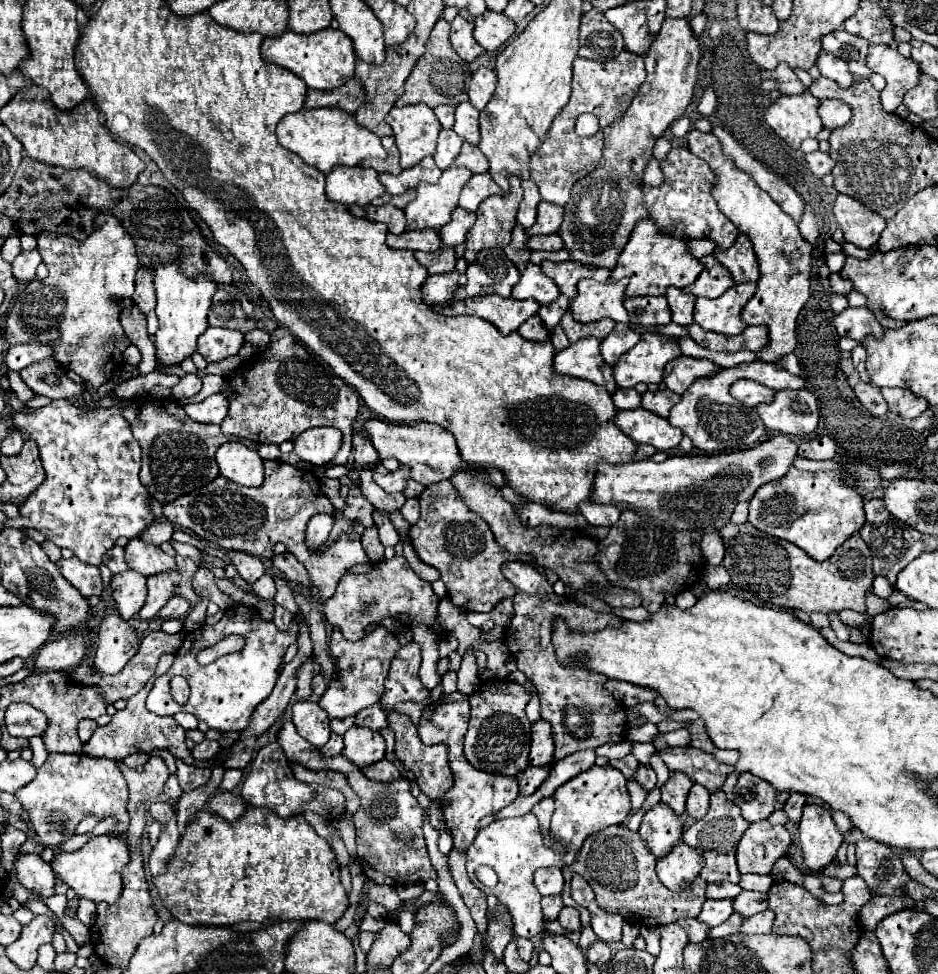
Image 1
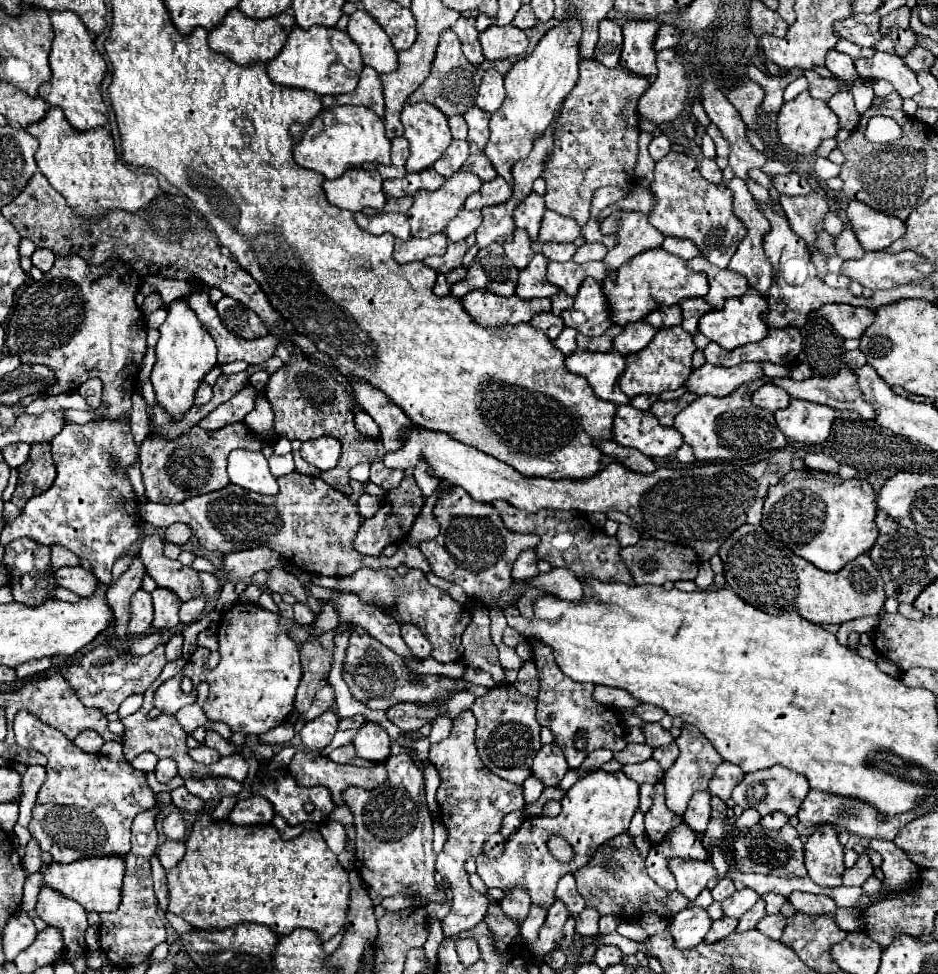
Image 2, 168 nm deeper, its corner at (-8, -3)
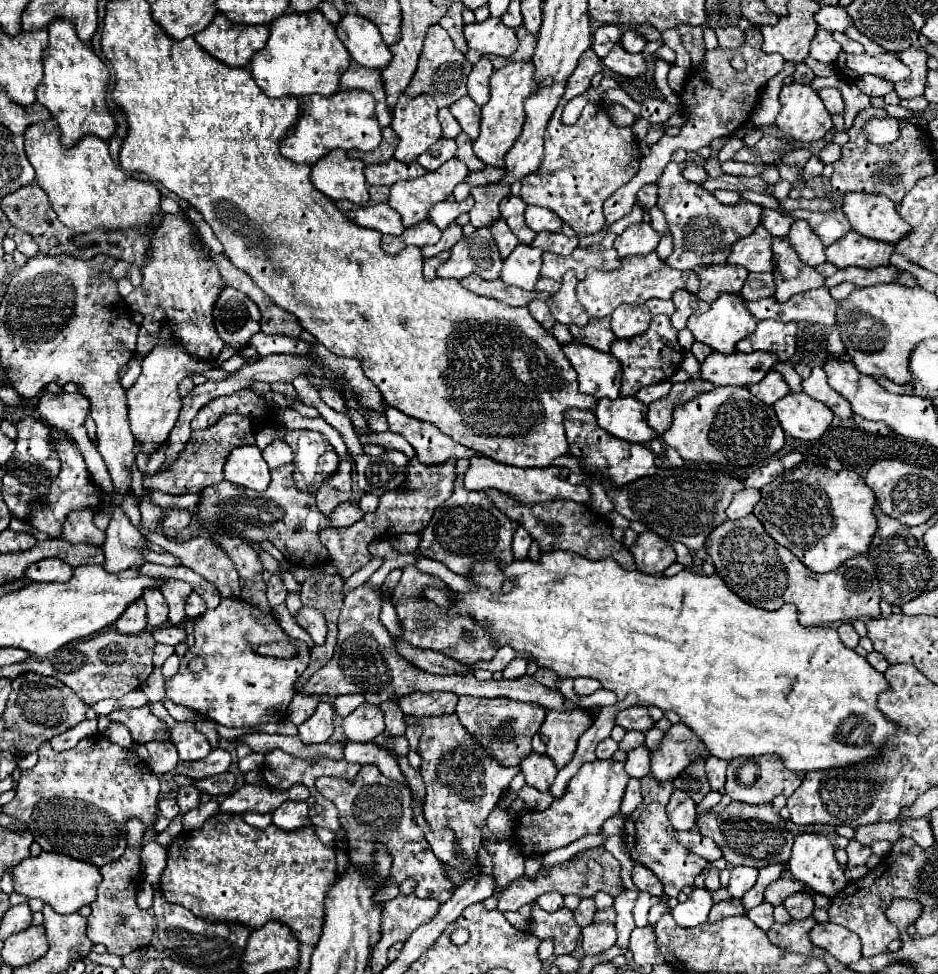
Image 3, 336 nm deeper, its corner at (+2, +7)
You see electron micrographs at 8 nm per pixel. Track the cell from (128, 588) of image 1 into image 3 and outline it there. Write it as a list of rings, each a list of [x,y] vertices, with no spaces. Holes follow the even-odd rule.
[[[137,599],[133,601],[123,615],[115,621],[115,629],[119,633],[127,633],[127,635],[137,635],[141,631],[145,631],[147,627],[147,617],[145,617],[145,601]]]

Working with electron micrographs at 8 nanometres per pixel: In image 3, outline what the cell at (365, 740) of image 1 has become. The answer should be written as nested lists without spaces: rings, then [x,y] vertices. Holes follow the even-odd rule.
[[[363,703],[353,713],[349,713],[347,719],[343,719],[343,729],[345,729],[347,741],[369,743],[379,733],[385,731],[383,713],[381,713],[381,709],[377,705]]]

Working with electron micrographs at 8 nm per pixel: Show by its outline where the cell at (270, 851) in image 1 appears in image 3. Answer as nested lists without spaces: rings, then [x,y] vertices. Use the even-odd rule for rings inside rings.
[[[217,813],[201,829],[183,831],[167,849],[167,867],[161,875],[161,893],[169,903],[183,905],[191,913],[211,921],[243,923],[253,929],[269,921],[281,921],[293,929],[301,943],[317,943],[325,921],[325,899],[337,879],[335,849],[325,847],[313,827],[283,831],[275,825],[267,829],[251,827],[241,815]]]

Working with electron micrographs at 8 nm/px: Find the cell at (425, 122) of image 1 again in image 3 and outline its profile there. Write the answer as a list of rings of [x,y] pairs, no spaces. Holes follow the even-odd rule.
[[[399,95],[395,105],[395,117],[391,121],[393,131],[399,137],[395,159],[415,161],[441,137],[441,125],[437,121],[437,103],[431,95],[407,97]]]

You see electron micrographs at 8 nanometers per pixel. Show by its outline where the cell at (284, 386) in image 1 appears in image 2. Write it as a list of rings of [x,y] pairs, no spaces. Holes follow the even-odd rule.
[[[297,347],[291,357],[289,367],[281,367],[275,375],[271,375],[271,381],[265,389],[267,401],[271,403],[275,411],[275,433],[285,433],[289,439],[317,439],[317,437],[335,437],[343,445],[341,459],[337,463],[337,469],[320,472],[320,478],[329,483],[333,489],[341,491],[343,495],[351,495],[353,489],[349,485],[349,471],[351,467],[359,463],[373,463],[377,457],[377,439],[365,437],[355,429],[353,417],[355,417],[355,401],[353,395],[349,395],[347,385],[339,379],[339,375],[323,365],[317,365],[315,361],[307,359]]]

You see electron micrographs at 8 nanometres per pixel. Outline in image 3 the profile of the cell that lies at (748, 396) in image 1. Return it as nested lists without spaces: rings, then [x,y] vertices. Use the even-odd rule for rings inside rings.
[[[769,371],[759,383],[753,383],[747,387],[751,391],[751,395],[755,395],[757,399],[761,399],[767,405],[773,405],[775,401],[779,401],[781,397],[785,397],[789,393],[789,385],[783,381],[781,373],[777,371]]]

